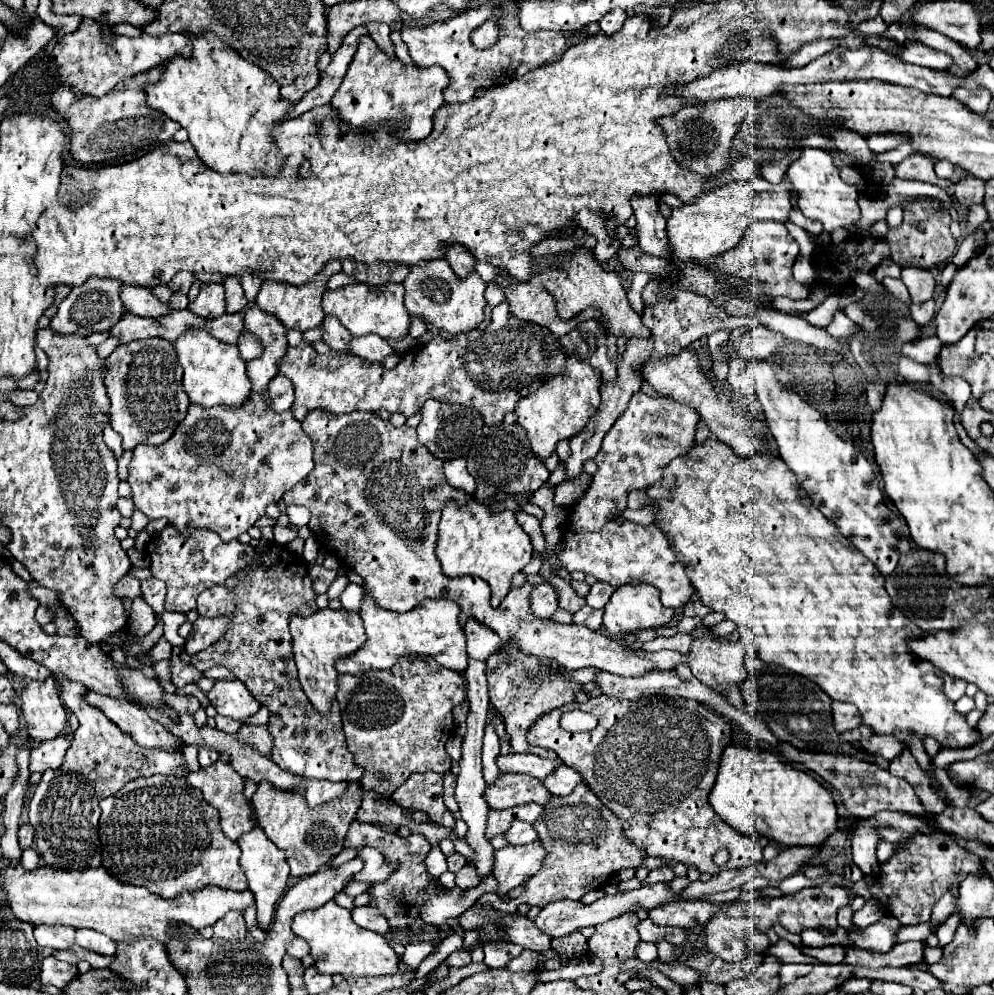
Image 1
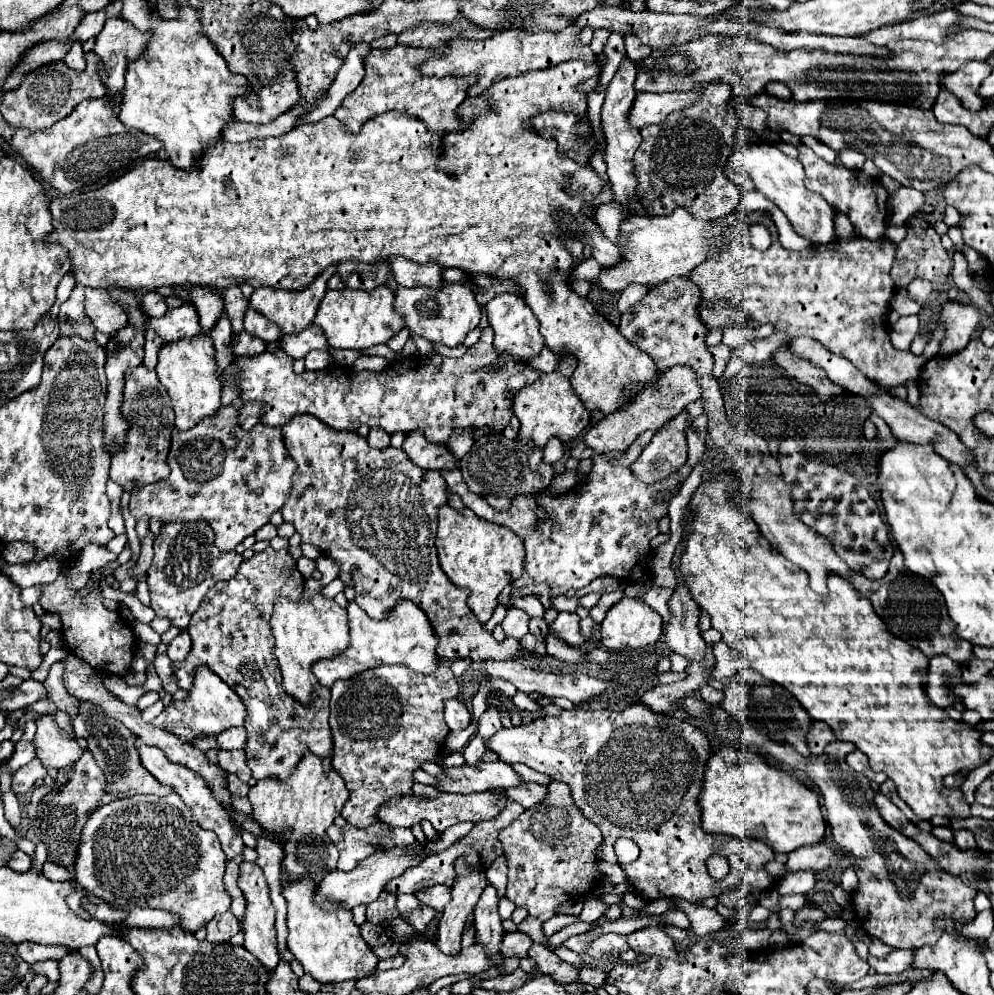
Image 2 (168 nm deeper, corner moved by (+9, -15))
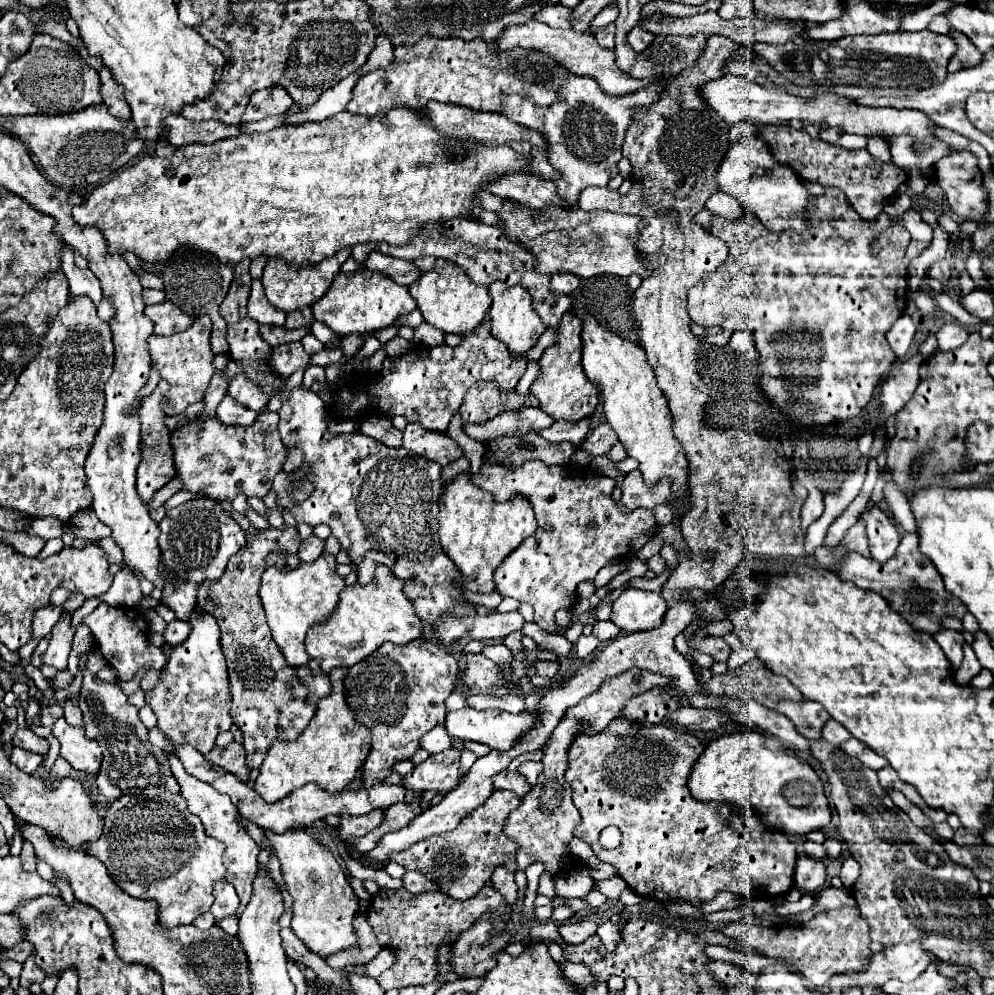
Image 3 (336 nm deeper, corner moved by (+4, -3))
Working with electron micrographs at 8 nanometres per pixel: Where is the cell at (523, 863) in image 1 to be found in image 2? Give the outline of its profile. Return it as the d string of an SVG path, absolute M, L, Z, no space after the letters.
M492 883L486 885L476 911L474 911L474 923L476 923L476 941L484 947L488 947L488 953L492 955L492 963L500 965L500 939L504 935L502 919L498 915L498 891Z

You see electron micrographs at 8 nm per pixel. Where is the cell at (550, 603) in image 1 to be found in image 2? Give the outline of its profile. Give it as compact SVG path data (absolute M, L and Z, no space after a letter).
M510 607L508 615L502 621L502 627L504 627L506 637L522 639L528 633L528 623L530 623L530 617L526 611L522 611L518 607Z

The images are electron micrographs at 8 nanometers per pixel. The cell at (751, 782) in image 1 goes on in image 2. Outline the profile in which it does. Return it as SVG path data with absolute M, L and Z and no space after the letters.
M724 747L708 759L700 807L702 829L706 833L760 839L774 853L790 853L804 845L816 845L826 833L818 795L794 775L770 767L764 757L746 747Z

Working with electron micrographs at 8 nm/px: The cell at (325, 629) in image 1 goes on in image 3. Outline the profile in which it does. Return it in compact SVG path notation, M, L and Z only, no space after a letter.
M323 553L313 563L299 563L291 571L283 571L279 567L269 567L261 577L261 589L259 597L263 601L267 623L273 631L275 643L281 647L285 659L289 665L299 667L309 661L309 655L305 653L303 641L305 633L313 623L321 623L331 615L331 611L337 607L337 599L341 589L345 587L343 577L335 571L337 561L335 555Z

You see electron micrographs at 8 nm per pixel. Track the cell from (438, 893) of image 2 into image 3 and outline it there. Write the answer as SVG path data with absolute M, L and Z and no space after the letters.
M405 871L403 887L409 893L421 893L421 891L435 891L437 889L437 885L429 879L425 879L425 875L421 875L419 871Z

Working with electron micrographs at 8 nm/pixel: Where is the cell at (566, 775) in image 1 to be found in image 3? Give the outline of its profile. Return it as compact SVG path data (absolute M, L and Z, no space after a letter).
M503 769L501 773L493 775L493 787L509 789L519 797L525 797L531 791L529 783L525 783L525 779L521 779L521 775L517 775L517 771L509 771L509 769Z

